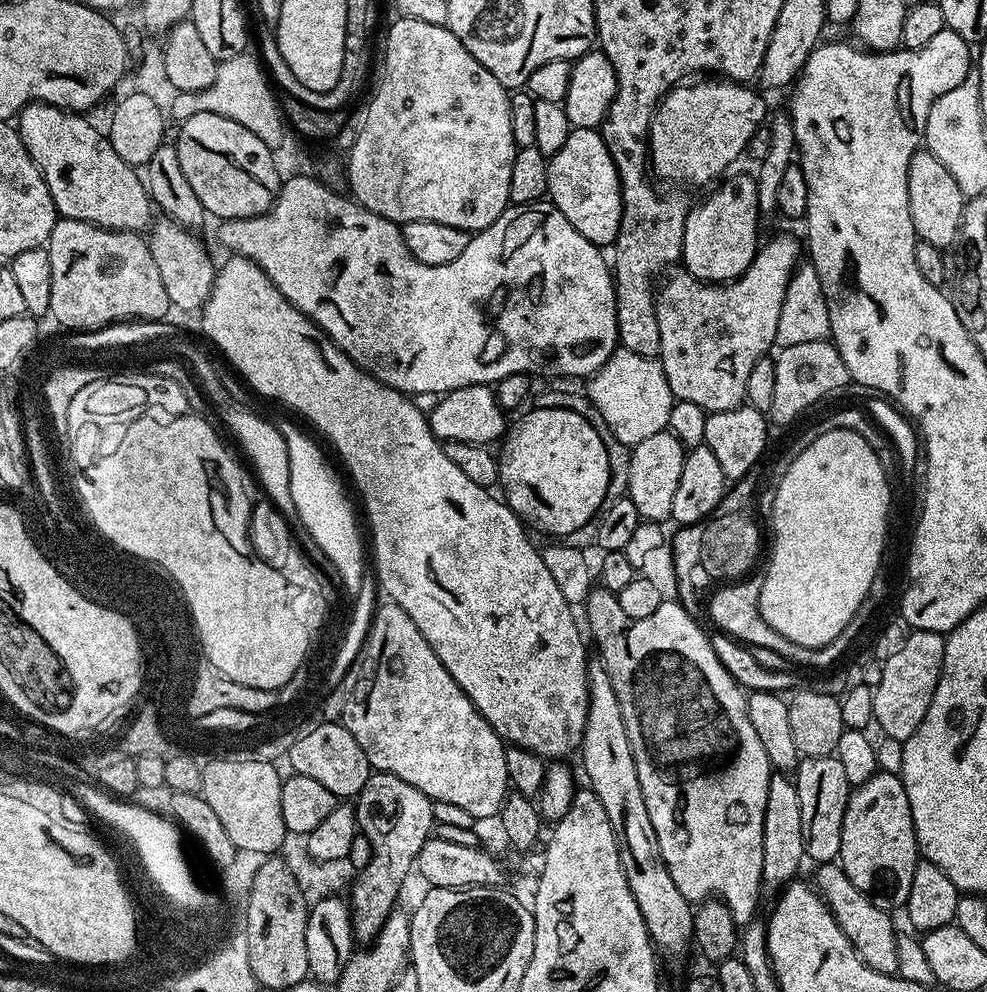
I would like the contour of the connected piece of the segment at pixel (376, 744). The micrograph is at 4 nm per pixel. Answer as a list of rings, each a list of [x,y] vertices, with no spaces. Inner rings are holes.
[[[384,602],[384,605],[381,603],[375,609],[371,631],[365,638],[356,660],[349,666],[348,673],[344,676],[342,691],[345,698],[342,723],[344,727],[350,730],[350,734],[354,734],[354,742],[358,742],[358,746],[362,746],[369,765],[375,771],[389,772],[398,778],[402,778],[402,782],[410,782],[410,786],[418,786],[418,790],[422,790],[422,794],[426,794],[433,802],[441,800],[442,802],[450,802],[453,806],[459,806],[461,810],[466,810],[466,814],[472,816],[473,821],[488,820],[491,816],[492,819],[499,817],[500,807],[504,805],[504,800],[510,791],[508,775],[506,774],[505,741],[500,739],[499,734],[492,729],[491,724],[486,722],[486,718],[482,718],[482,714],[474,706],[474,702],[470,702],[470,698],[458,686],[458,682],[454,682],[454,678],[446,670],[446,666],[442,666],[442,662],[434,654],[434,650],[426,642],[426,638],[422,638],[418,626],[414,626],[414,622],[410,622],[406,610],[402,610],[391,602]]]

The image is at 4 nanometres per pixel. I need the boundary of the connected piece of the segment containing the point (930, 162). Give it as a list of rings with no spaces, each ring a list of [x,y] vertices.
[[[917,150],[910,158],[908,201],[917,240],[930,242],[930,246],[941,250],[948,250],[952,243],[957,243],[960,225],[964,223],[966,197],[958,182],[954,182],[954,174],[950,174],[950,170],[946,170],[930,151]]]

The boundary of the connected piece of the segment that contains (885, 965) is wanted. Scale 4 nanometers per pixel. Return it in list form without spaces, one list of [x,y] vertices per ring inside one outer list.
[[[839,863],[821,864],[815,870],[817,872],[814,884],[820,895],[824,897],[824,905],[832,911],[832,917],[838,922],[841,930],[848,935],[862,962],[870,966],[870,970],[878,970],[878,974],[897,975],[900,970],[896,945],[898,929],[892,925],[892,920],[888,917],[891,915],[885,909],[874,906],[874,902],[870,902],[870,898],[862,894],[862,890],[858,890],[858,886],[850,882],[850,878],[846,878]]]

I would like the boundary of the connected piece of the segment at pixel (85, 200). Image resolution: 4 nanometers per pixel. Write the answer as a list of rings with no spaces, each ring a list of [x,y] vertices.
[[[33,102],[20,111],[18,131],[30,158],[39,166],[42,178],[50,190],[50,198],[54,198],[54,206],[63,219],[90,222],[100,228],[112,228],[116,232],[140,232],[149,227],[154,205],[149,199],[141,173],[133,165],[122,162],[118,154],[114,154],[114,146],[107,135],[101,129],[99,132],[88,118],[74,112],[65,112],[52,104]]]

